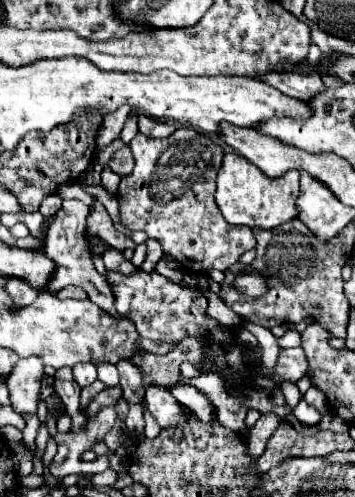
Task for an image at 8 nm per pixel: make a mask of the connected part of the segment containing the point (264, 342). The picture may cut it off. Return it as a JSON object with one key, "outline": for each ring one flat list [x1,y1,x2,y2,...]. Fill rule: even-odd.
{"outline":[[246,321,246,329,257,338,259,346,262,348,262,365,272,372,280,351,277,338,269,329,248,321]]}

